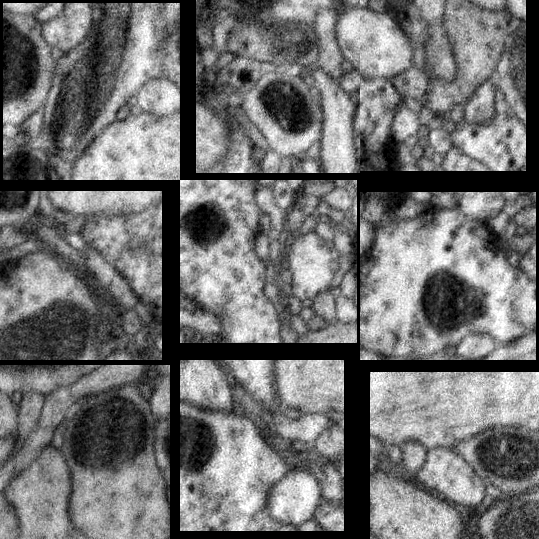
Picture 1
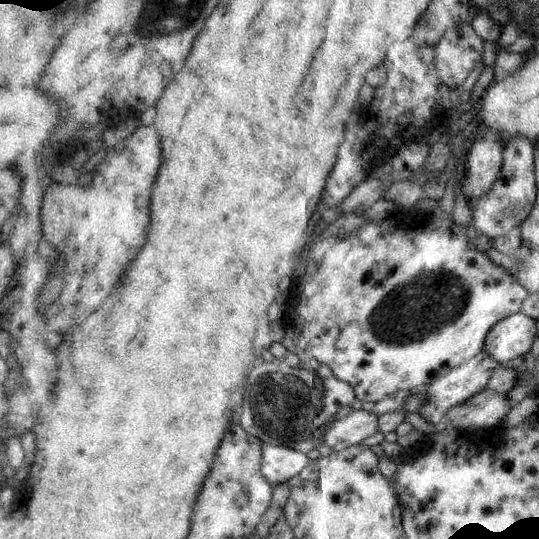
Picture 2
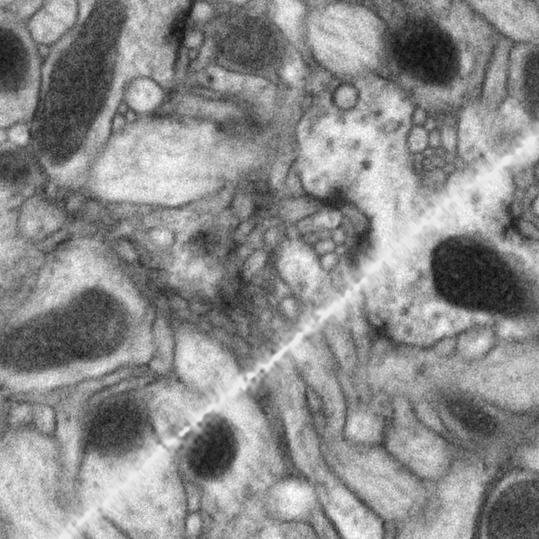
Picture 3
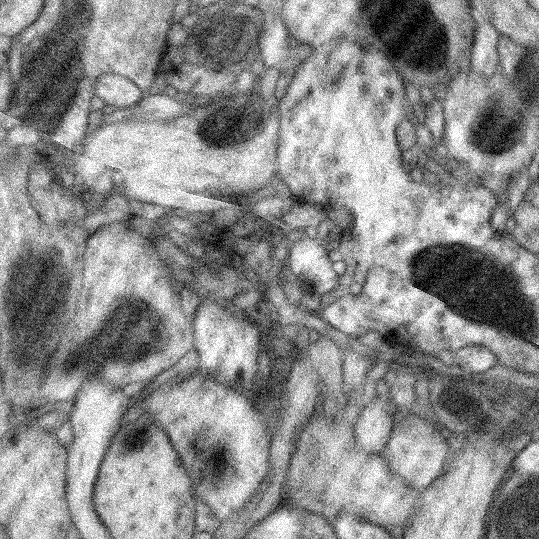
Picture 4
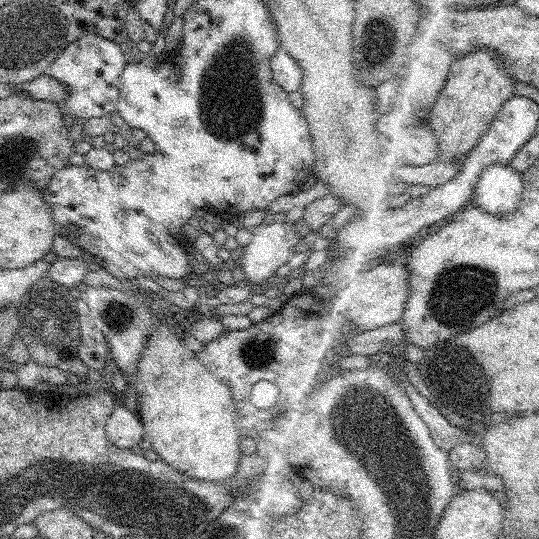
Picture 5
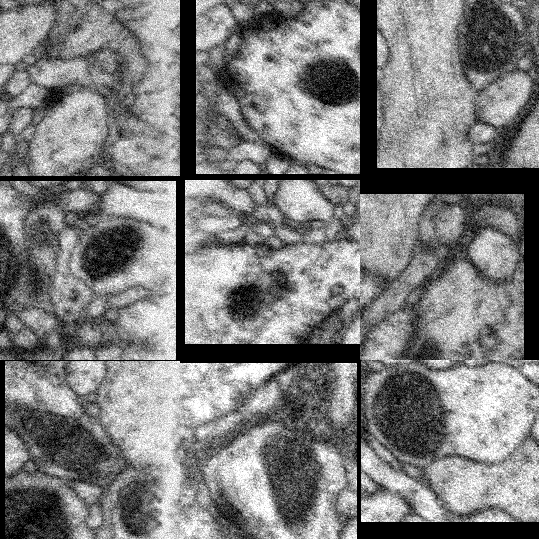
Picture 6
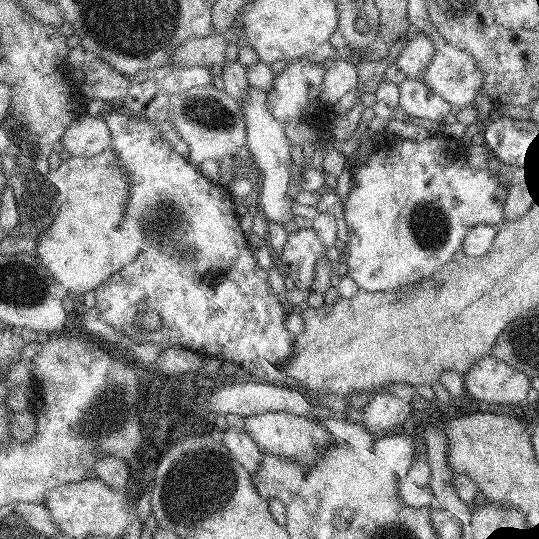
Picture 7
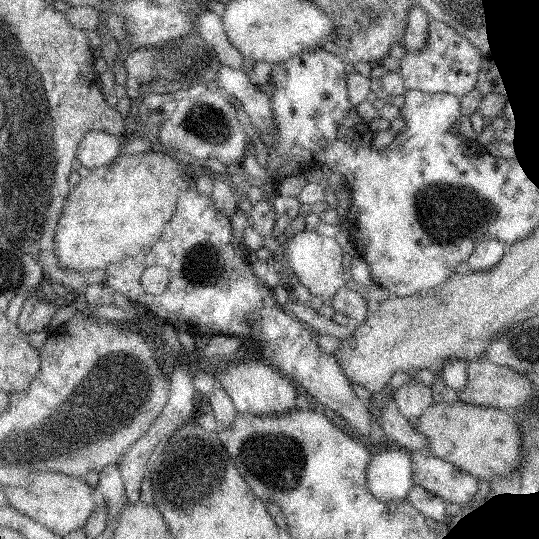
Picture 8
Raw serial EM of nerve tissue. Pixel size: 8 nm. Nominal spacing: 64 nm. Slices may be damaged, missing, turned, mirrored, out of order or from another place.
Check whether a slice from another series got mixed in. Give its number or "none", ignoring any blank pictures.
2

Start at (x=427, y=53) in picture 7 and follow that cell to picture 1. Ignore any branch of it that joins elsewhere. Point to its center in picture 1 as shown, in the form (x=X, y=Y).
(x=481, y=108)

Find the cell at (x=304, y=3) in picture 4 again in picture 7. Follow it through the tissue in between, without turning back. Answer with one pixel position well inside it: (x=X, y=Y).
(x=284, y=22)

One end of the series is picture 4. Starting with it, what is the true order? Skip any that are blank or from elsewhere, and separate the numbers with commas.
4, 3, 5, 8, 1, 6, 7

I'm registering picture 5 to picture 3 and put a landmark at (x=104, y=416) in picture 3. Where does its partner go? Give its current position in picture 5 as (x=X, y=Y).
(x=450, y=391)

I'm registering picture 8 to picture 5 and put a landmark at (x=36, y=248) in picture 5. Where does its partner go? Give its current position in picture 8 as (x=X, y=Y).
(x=246, y=44)

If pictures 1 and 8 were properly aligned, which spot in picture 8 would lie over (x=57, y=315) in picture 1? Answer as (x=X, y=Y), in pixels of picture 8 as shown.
(x=103, y=375)

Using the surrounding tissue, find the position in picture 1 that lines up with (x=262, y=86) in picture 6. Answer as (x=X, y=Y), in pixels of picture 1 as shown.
(x=429, y=245)

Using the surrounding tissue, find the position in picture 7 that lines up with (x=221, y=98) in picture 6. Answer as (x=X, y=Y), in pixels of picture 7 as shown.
(x=365, y=139)

